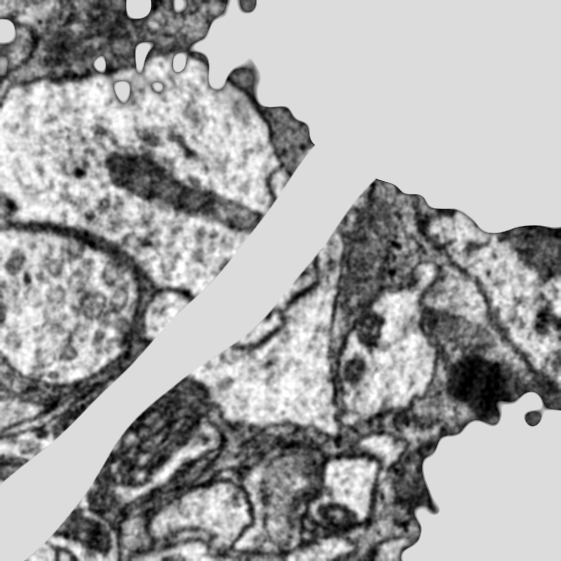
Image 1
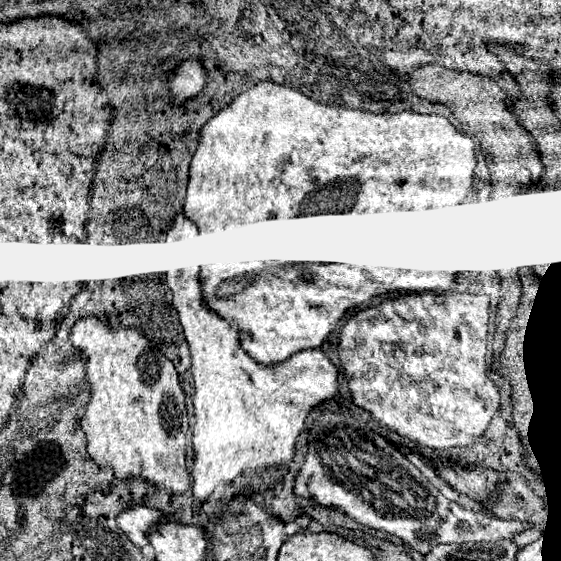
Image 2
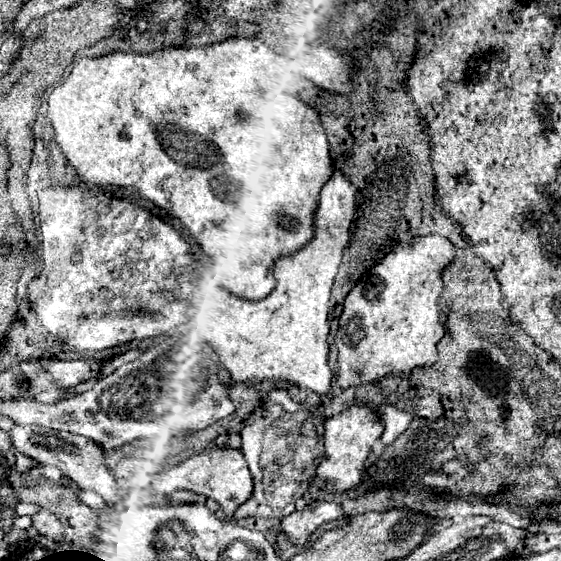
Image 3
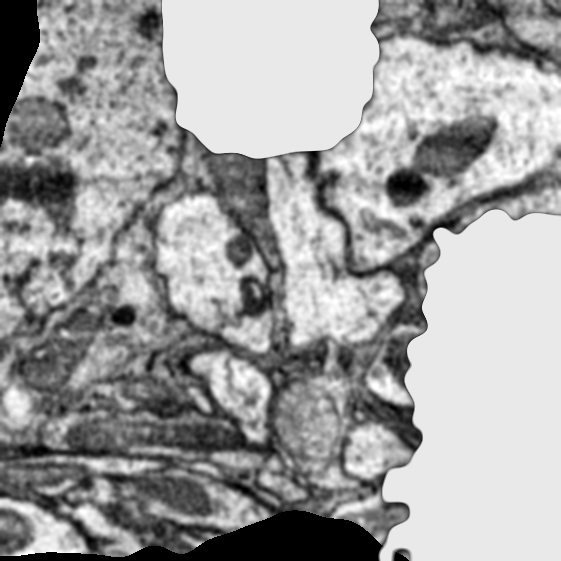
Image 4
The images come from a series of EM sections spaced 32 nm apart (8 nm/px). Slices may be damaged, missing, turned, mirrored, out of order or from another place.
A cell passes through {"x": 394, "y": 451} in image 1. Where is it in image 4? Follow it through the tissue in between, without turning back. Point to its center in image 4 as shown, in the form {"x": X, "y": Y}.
{"x": 202, "y": 401}

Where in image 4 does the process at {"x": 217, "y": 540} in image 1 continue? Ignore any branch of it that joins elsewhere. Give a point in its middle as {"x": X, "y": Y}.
{"x": 373, "y": 452}

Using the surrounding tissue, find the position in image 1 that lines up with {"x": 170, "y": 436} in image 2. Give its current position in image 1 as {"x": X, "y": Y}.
{"x": 355, "y": 383}

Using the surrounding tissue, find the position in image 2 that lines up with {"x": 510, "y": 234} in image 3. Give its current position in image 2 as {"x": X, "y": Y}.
{"x": 11, "y": 320}

